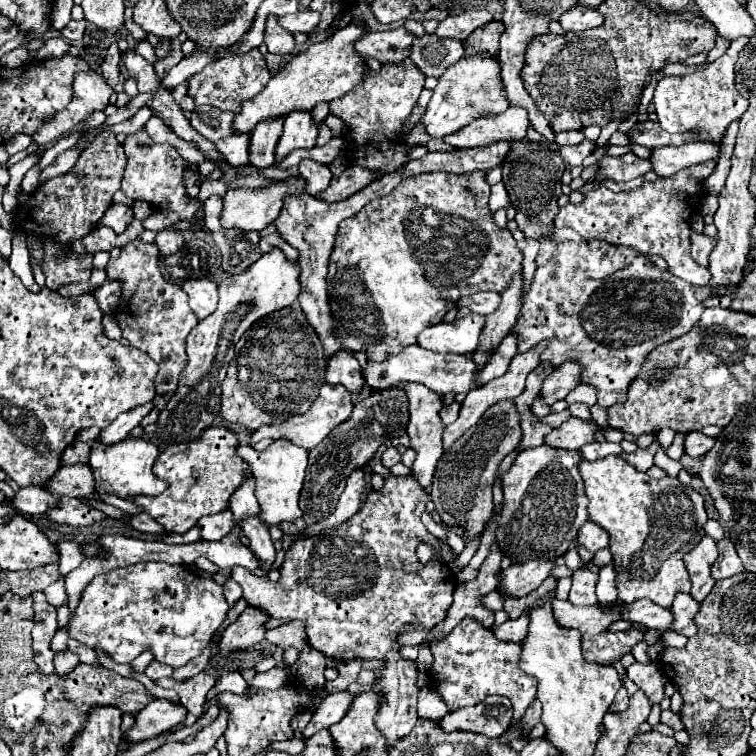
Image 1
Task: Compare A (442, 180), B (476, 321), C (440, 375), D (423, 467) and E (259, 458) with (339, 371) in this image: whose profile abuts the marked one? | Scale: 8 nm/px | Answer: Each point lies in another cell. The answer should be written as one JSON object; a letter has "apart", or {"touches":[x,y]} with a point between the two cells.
{"A":{"touches":[347,349]},"B":"apart","C":{"touches":[363,375]},"D":"apart","E":"apart"}

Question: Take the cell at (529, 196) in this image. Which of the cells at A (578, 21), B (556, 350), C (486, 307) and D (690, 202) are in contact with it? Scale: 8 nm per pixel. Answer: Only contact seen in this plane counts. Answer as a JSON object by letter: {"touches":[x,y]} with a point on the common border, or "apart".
{"A":"apart","B":{"touches":[547,237]},"C":"apart","D":{"touches":[554,217]}}

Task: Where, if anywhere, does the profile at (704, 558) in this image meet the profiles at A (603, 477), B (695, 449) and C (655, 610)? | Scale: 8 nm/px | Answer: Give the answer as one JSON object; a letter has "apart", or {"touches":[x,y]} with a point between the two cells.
{"A":{"touches":[686,567]},"B":"apart","C":"apart"}

